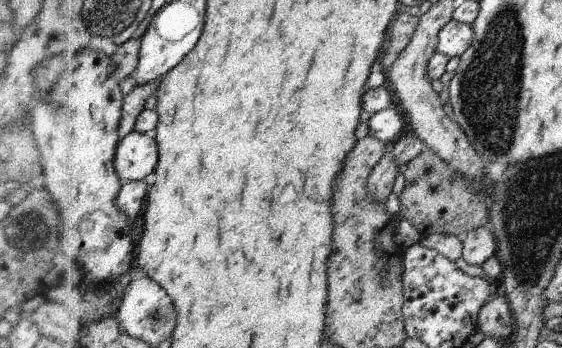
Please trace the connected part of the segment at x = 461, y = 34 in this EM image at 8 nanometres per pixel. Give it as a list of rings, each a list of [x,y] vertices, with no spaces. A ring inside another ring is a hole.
[[[453,17],[438,33],[436,52],[446,54],[449,59],[454,58],[454,56],[461,56],[465,50],[468,50],[472,39],[471,24],[462,24]]]

